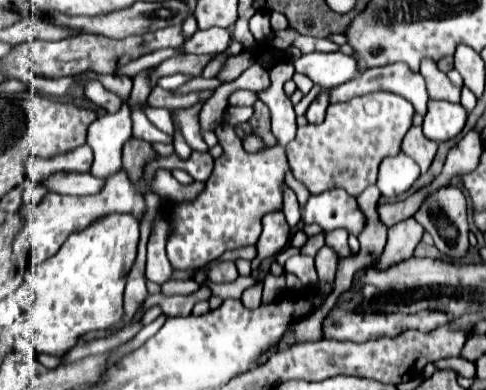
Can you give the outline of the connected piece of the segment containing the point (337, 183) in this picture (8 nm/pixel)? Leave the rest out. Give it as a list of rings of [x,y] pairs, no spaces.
[[[375,92],[357,96],[349,102],[331,104],[323,124],[307,124],[299,128],[297,138],[287,144],[293,176],[303,182],[311,194],[343,188],[351,196],[359,196],[365,188],[377,182],[381,160],[401,152],[401,140],[411,128],[413,116],[413,104],[391,92]]]

